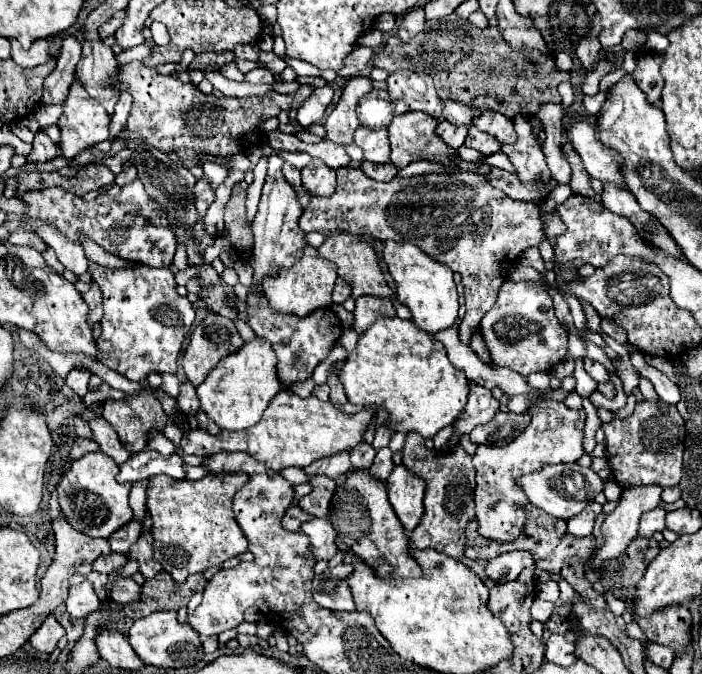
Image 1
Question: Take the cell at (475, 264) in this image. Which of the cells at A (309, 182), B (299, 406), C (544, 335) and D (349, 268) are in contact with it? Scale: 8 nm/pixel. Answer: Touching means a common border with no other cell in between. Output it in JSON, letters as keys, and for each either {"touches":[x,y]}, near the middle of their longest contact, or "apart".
{"A":{"touches":[330,194]},"B":"apart","C":{"touches":[494,302]},"D":{"touches":[349,234]}}

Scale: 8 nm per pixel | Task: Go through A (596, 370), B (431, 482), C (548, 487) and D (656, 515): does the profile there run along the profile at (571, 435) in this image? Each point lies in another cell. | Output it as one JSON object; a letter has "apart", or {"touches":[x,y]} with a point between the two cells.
{"A":"apart","B":{"touches":[475,487]},"C":{"touches":[536,472]},"D":"apart"}

